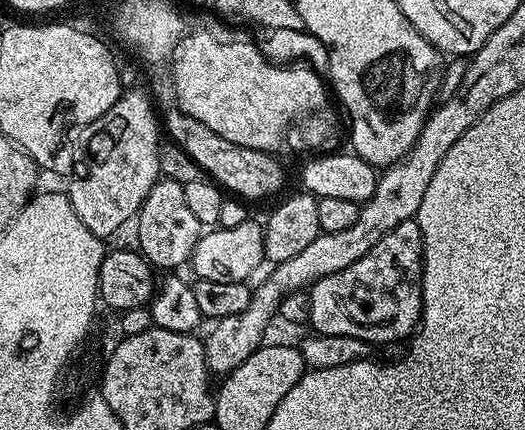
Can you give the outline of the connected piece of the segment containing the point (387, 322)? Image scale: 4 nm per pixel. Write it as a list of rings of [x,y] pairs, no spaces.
[[[415,218],[409,221],[401,221],[401,225],[397,225],[397,229],[389,229],[389,233],[385,233],[385,237],[381,237],[381,241],[377,241],[377,245],[373,245],[373,249],[369,249],[369,253],[365,253],[365,257],[361,257],[361,261],[349,265],[349,269],[345,269],[341,273],[329,273],[311,284],[309,294],[311,296],[310,326],[320,335],[357,337],[361,341],[372,345],[395,343],[398,339],[403,338],[403,340],[406,340],[418,328],[419,318],[423,315],[423,238],[421,237],[419,223]]]

